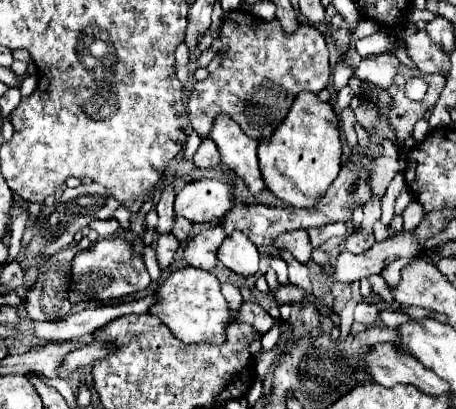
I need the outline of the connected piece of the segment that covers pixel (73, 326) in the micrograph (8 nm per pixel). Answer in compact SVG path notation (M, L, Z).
M156 294L144 296L134 302L126 304L112 304L112 306L94 306L86 308L80 314L70 314L68 320L60 322L34 322L34 334L46 342L72 342L84 334L92 334L100 326L108 322L128 316L128 314L146 314L158 302Z

